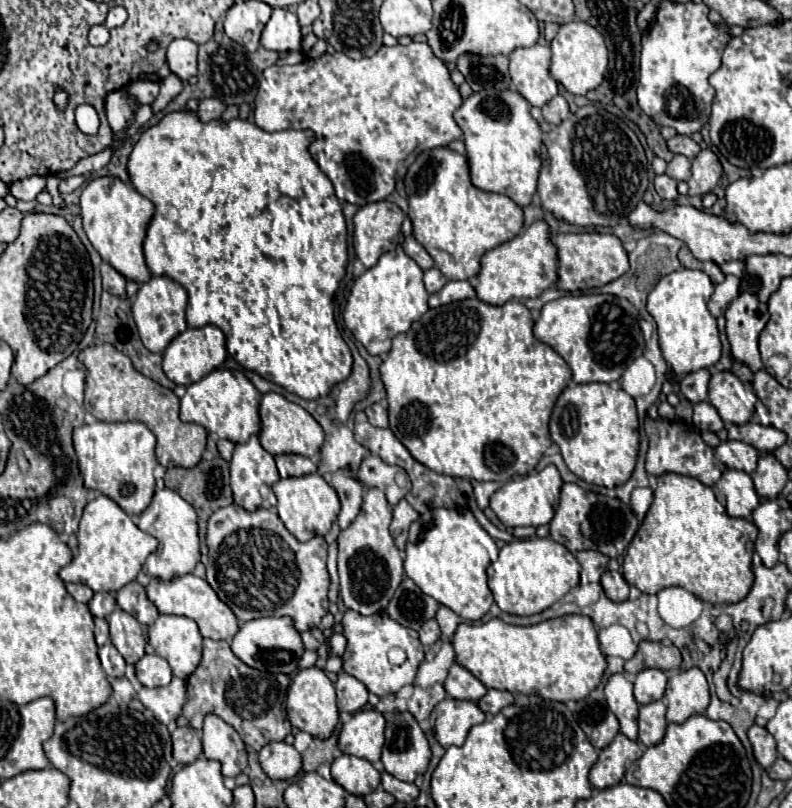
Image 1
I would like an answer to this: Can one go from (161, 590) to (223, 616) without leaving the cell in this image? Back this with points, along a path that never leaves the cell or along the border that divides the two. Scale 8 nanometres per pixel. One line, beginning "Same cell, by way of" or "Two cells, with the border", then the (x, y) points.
Same cell, by way of (178, 590)

